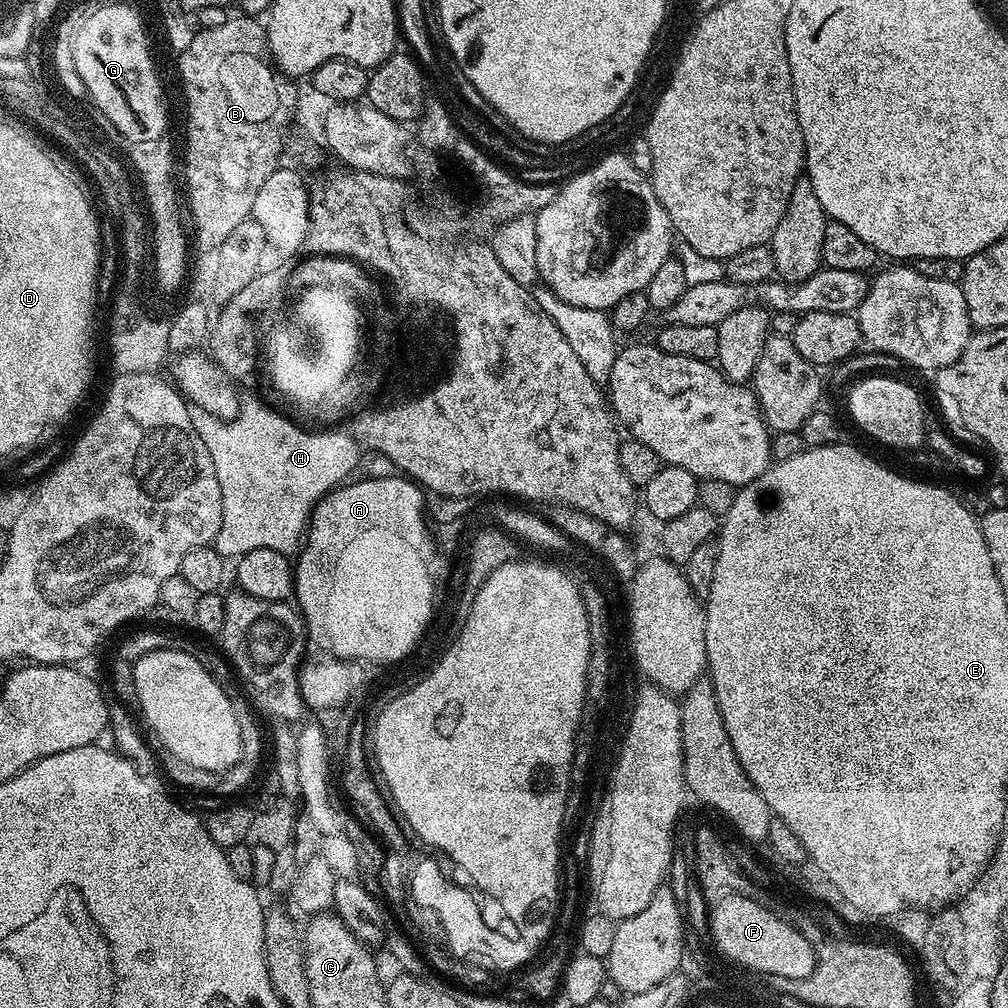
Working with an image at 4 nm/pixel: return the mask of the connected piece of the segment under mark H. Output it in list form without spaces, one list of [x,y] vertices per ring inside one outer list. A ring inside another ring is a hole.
[[[245,399],[235,420],[219,420],[201,408],[191,409],[196,432],[206,450],[210,450],[214,474],[218,474],[218,486],[222,486],[222,526],[216,535],[214,547],[225,558],[239,558],[259,548],[285,554],[295,553],[305,539],[316,504],[337,486],[343,485],[351,472],[357,471],[362,448],[355,435],[347,431],[320,430],[315,436],[312,432],[303,432],[295,419],[273,408],[267,408],[256,400]]]

